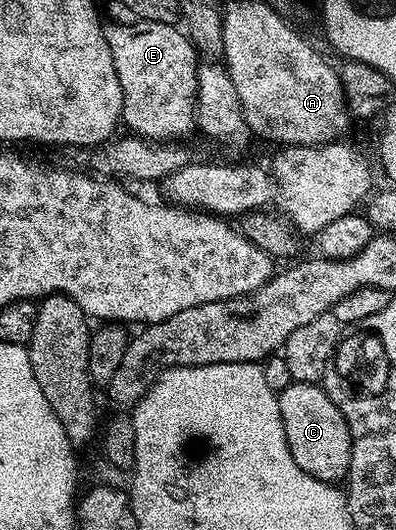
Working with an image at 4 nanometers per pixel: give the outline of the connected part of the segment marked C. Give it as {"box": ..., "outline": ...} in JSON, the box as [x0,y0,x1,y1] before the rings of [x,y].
{"box":[277,382,351,484],"outline":[[[290,382],[280,389],[277,401],[295,466],[299,466],[303,474],[311,474],[311,478],[319,478],[328,484],[344,481],[351,462],[351,434],[339,406],[331,402],[324,387],[320,383]]]}

